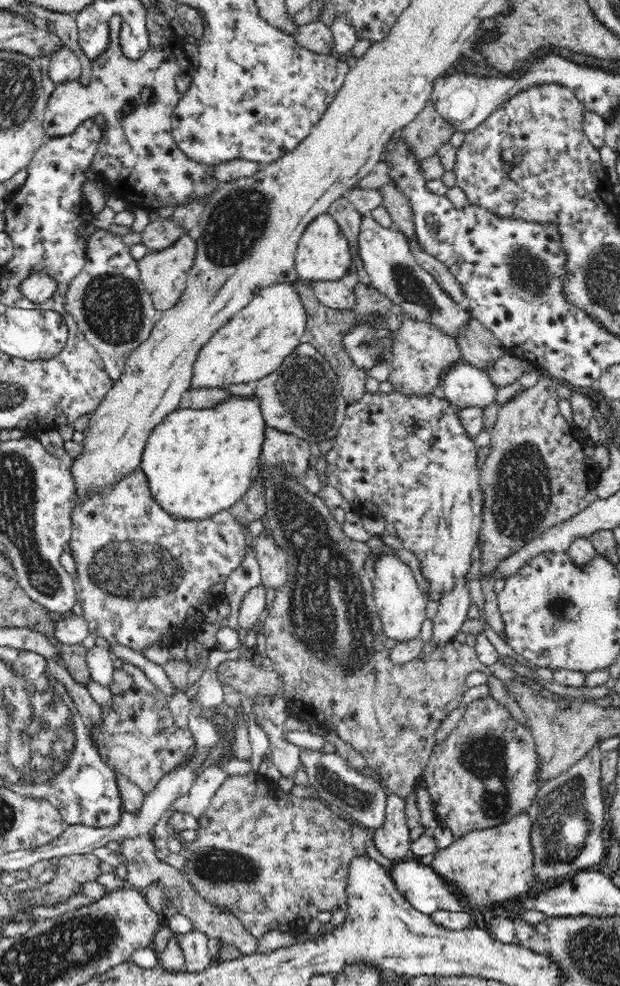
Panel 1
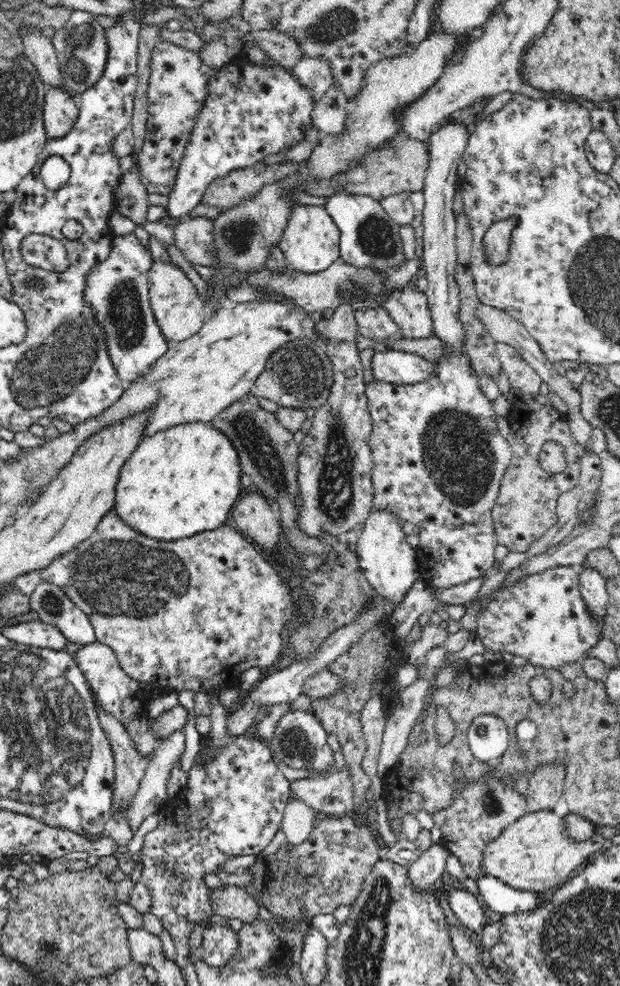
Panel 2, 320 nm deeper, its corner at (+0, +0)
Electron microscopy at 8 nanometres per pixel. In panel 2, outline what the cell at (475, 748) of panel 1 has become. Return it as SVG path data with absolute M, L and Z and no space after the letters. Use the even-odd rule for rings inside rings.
M490 775L481 781L469 782L460 789L449 807L433 814L433 821L444 837L442 846L460 860L468 878L477 881L487 875L482 867L486 846L500 838L507 826L526 813L526 799L518 794L515 786L512 787L512 783L504 784L498 778L494 778L494 775Z

